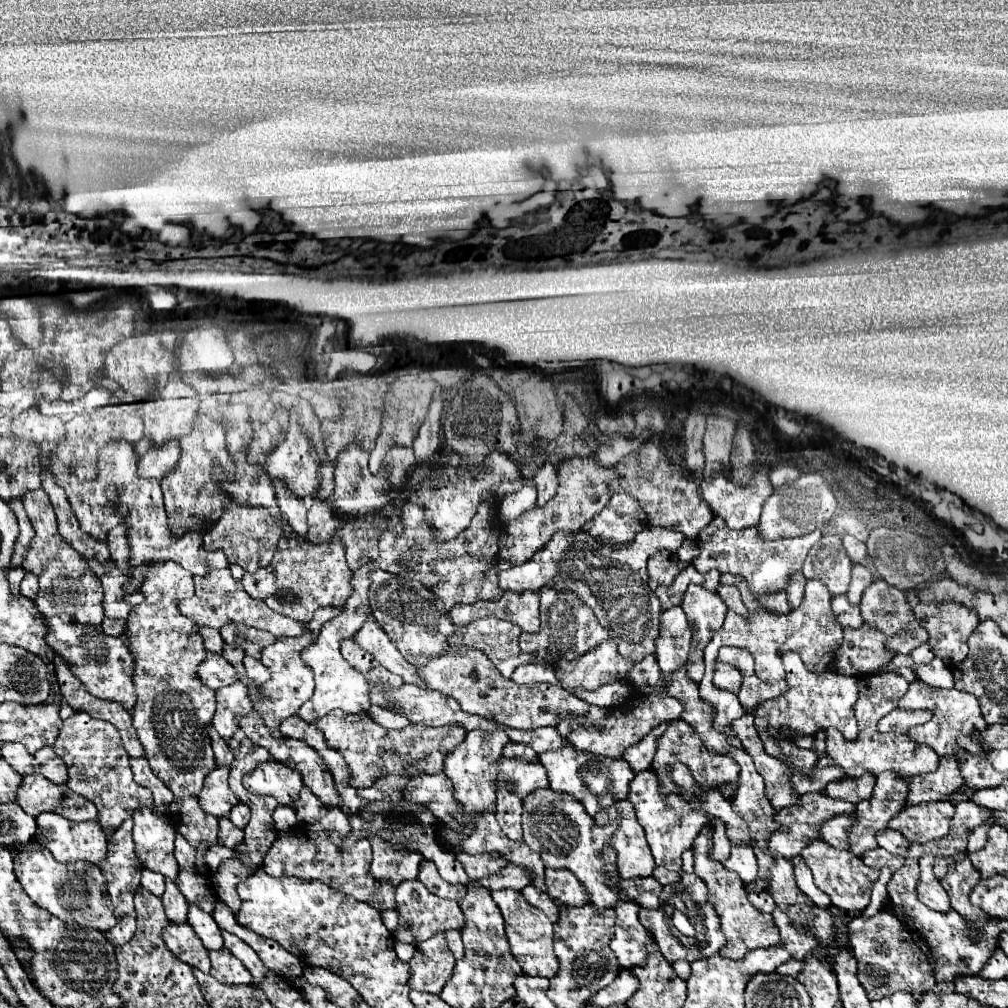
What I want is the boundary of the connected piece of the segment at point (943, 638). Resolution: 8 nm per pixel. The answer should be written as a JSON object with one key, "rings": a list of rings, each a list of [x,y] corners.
{"rings":[[[944,601],[944,603],[916,603],[914,605],[914,615],[918,623],[928,631],[928,645],[936,657],[940,657],[948,667],[960,663],[968,655],[968,645],[966,639],[972,635],[974,627],[980,623],[978,613],[972,609],[966,609],[964,605],[958,605],[954,601]]]}

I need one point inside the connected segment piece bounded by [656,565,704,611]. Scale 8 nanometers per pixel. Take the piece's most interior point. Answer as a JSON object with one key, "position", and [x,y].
{"position":[670,596]}

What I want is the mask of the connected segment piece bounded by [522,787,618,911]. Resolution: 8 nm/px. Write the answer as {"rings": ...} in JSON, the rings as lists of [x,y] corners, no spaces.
{"rings":[[[536,789],[524,799],[524,811],[522,811],[522,829],[524,829],[524,843],[540,853],[546,867],[552,869],[570,869],[576,873],[580,883],[590,893],[590,901],[596,909],[608,909],[618,903],[618,895],[614,889],[606,885],[608,875],[604,871],[604,865],[616,863],[616,853],[608,845],[608,839],[618,829],[618,823],[610,825],[596,825],[594,819],[586,813],[584,805],[568,795],[548,789]]]}

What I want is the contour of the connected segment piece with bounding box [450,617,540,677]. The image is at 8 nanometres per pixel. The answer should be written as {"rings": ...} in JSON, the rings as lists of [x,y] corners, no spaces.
{"rings":[[[496,617],[478,619],[466,627],[458,627],[450,637],[452,645],[464,645],[482,651],[504,677],[510,677],[518,665],[534,663],[540,655],[524,655],[518,647],[522,629],[510,621]]]}

